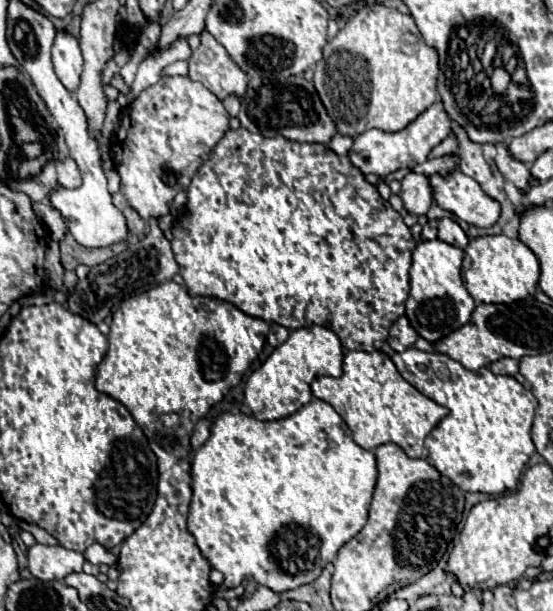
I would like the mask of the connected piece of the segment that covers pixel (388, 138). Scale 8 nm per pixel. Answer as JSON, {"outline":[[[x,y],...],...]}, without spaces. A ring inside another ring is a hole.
{"outline":[[[435,102],[427,110],[423,110],[409,126],[405,126],[399,132],[383,132],[383,130],[367,130],[365,134],[355,138],[355,144],[349,152],[351,162],[363,172],[363,174],[377,174],[385,176],[389,172],[395,172],[399,168],[413,168],[417,164],[423,164],[429,156],[429,152],[441,144],[451,134],[451,118],[447,116],[441,102]]]}

